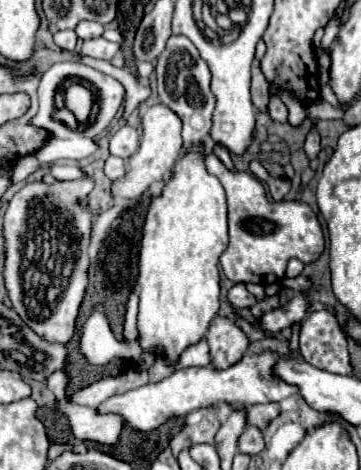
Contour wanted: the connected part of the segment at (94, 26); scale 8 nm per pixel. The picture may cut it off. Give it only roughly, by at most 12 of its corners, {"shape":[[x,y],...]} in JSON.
{"shape":[[81,20],[75,32],[81,40],[103,34],[103,24]]}

